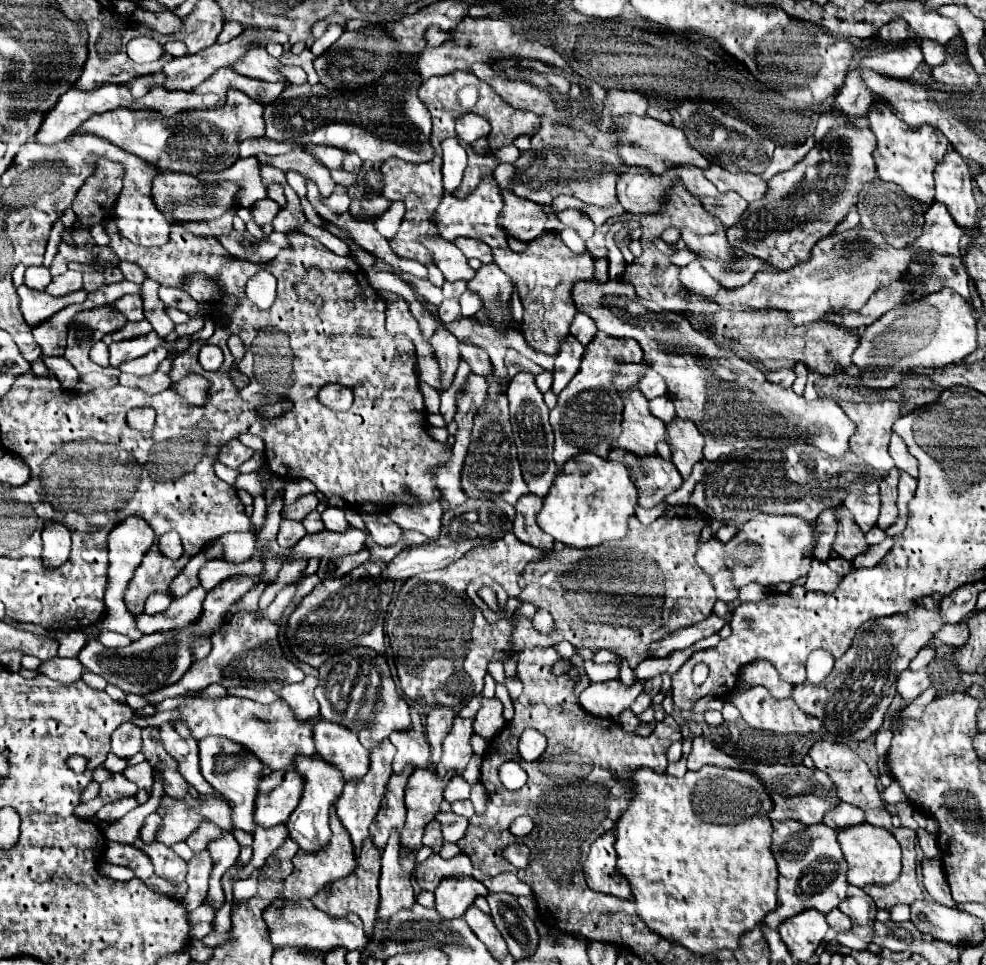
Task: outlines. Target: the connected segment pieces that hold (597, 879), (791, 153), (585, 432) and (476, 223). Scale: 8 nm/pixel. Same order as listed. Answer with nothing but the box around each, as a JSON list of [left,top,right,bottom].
[[583,832,631,898],[761,138,815,180],[549,331,642,472],[433,176,509,248]]

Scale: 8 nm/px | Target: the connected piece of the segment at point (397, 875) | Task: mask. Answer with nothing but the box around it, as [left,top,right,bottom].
[379,834,415,924]

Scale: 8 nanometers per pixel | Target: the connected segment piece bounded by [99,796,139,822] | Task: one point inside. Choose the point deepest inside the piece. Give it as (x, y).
(115, 810)

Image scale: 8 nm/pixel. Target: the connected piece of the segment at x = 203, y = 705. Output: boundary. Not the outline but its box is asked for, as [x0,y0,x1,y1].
[179,696,319,770]

